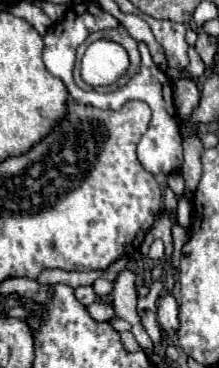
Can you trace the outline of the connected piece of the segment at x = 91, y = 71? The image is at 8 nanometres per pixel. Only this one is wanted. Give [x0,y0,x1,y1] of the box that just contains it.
[82,40,128,86]

